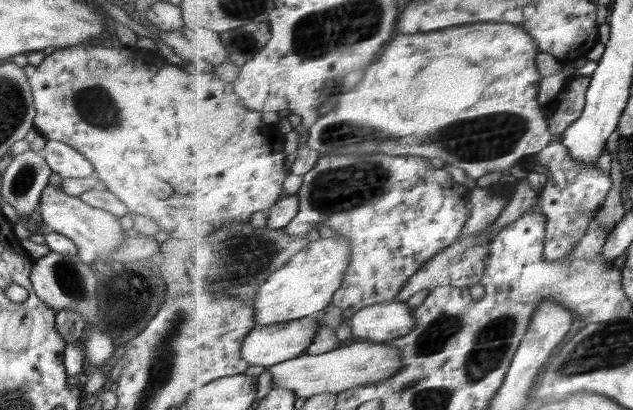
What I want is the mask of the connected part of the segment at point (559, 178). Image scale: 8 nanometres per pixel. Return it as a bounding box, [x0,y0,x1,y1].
[536,142,614,262]

